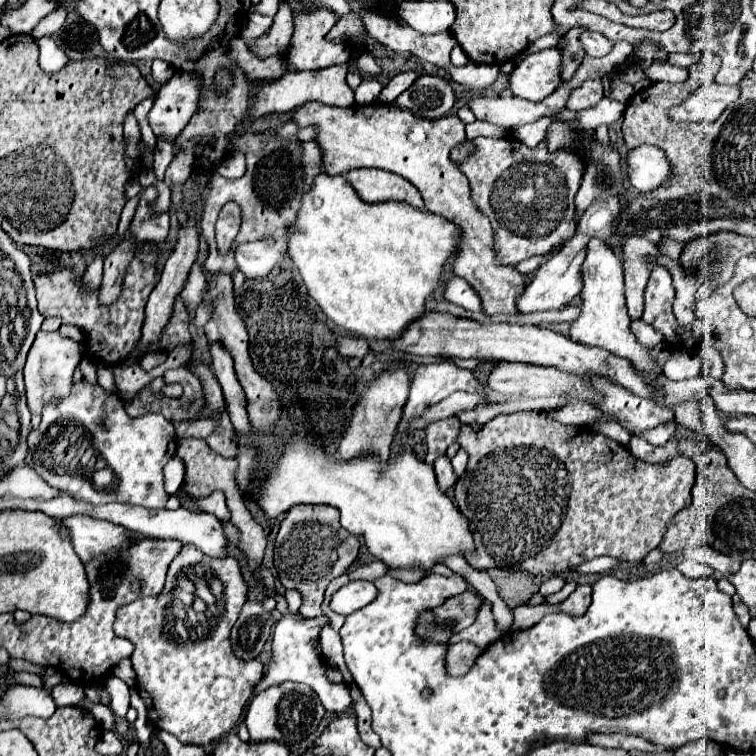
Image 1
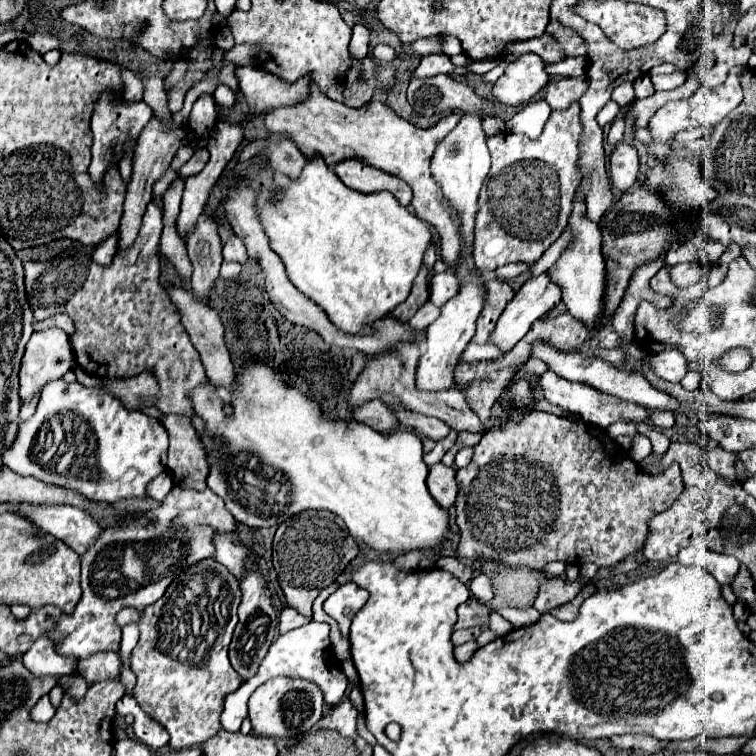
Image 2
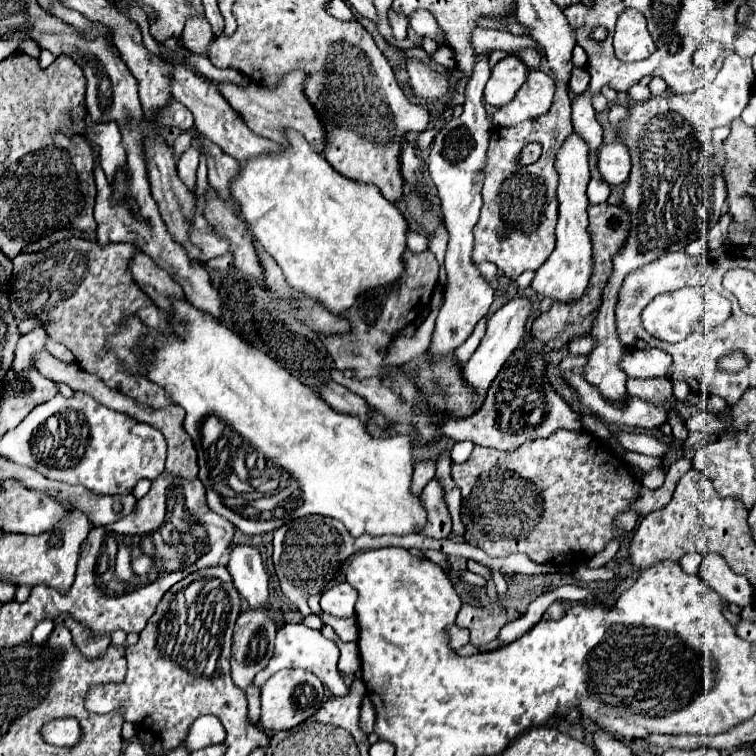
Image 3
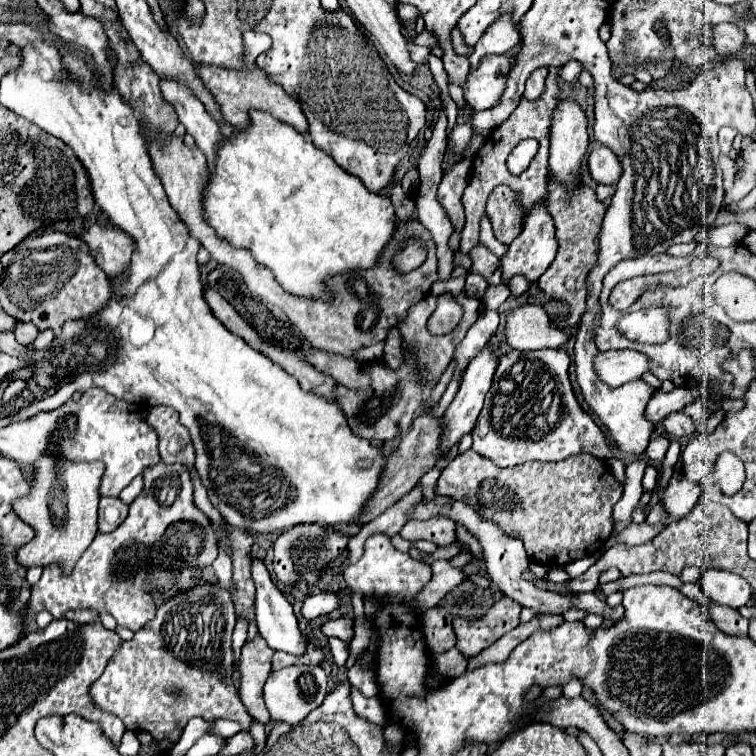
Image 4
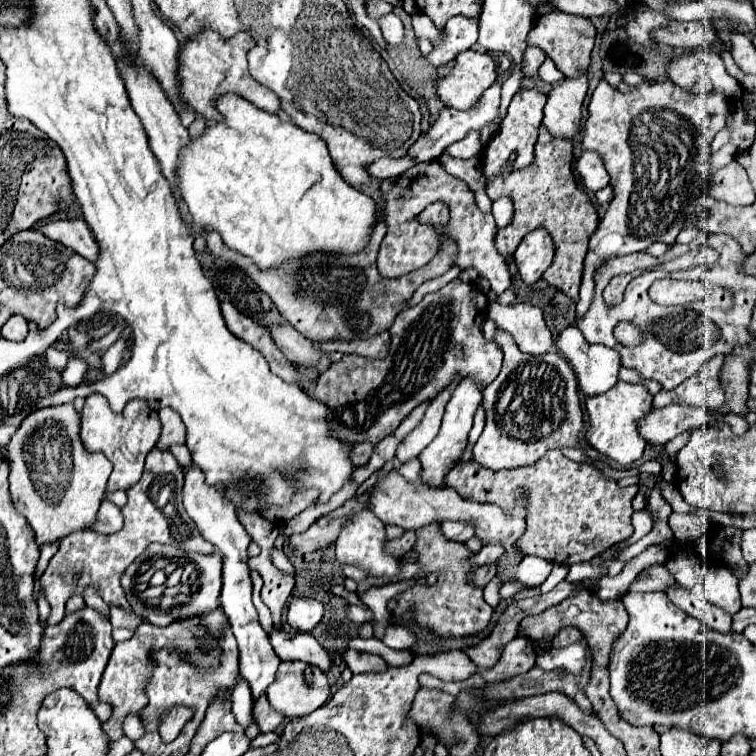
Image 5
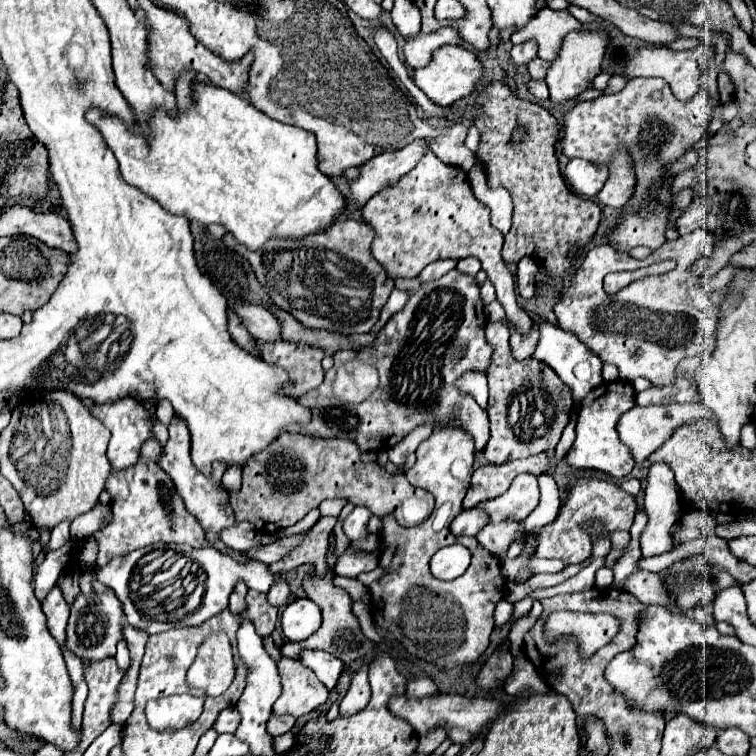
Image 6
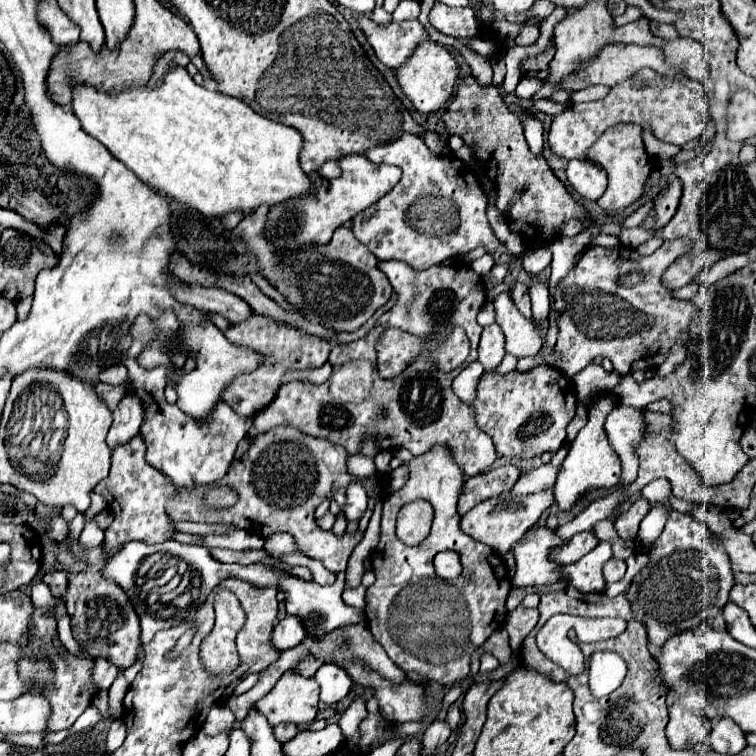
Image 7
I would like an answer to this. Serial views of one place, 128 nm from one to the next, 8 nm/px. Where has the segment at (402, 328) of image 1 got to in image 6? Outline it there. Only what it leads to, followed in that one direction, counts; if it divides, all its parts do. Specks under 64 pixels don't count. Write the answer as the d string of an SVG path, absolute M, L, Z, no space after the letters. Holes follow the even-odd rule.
M196 84L196 88L198 106L192 104L186 114L178 112L178 118L168 116L164 110L156 112L152 124L144 126L144 136L136 136L120 120L104 116L100 110L86 114L86 120L98 126L106 144L112 148L124 180L138 186L172 214L182 214L202 224L222 224L238 244L244 244L252 252L272 238L300 240L328 230L346 210L348 200L338 186L320 172L316 136L308 130L272 120L230 90L204 84Z

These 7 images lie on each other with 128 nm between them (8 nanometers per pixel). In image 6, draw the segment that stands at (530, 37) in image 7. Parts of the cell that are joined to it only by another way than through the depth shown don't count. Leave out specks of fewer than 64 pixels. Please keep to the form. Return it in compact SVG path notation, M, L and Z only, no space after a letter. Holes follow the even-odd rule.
M532 40L514 46L510 54L512 54L512 60L514 60L516 66L528 66L534 58L538 58L538 54L536 54L536 44L532 44Z

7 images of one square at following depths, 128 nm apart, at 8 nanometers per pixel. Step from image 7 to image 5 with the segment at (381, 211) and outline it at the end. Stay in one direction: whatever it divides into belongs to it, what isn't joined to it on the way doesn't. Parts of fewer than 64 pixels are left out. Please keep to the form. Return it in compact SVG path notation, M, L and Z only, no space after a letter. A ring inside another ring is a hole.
M438 160L422 162L410 170L406 170L394 190L386 196L386 224L388 232L384 236L384 242L378 252L378 270L382 276L388 278L398 278L404 276L412 270L422 268L432 260L432 256L438 250L438 234L420 222L416 222L416 216L434 200L444 200L450 206L452 220L448 226L448 234L458 242L458 260L456 264L460 268L474 268L482 278L486 278L496 294L502 294L508 284L510 284L510 274L506 268L504 258L498 254L494 246L494 232L496 232L496 222L492 214L482 214L474 202L474 194L468 188L466 182L460 178L450 176Z

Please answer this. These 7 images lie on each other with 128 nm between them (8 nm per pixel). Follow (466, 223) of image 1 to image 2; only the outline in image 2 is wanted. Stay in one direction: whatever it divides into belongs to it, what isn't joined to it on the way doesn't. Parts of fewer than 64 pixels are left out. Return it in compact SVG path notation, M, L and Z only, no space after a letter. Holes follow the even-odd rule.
M312 84L312 96L304 104L296 104L292 108L276 108L264 114L264 124L270 132L288 132L298 148L308 156L320 154L328 166L334 166L342 160L358 158L368 166L394 174L410 184L414 192L414 212L418 218L432 224L442 240L442 260L448 264L448 270L456 266L462 252L462 230L460 216L450 206L450 202L442 196L442 188L432 176L430 160L434 156L436 146L456 128L460 122L458 114L444 116L432 128L418 128L412 122L398 116L388 104L380 100L370 100L362 108L350 108L346 104L330 100L326 94ZM496 276L492 280L484 280L484 308L476 322L474 342L484 344L488 341L490 334L496 328L500 314L504 312L504 308L512 296L514 296L514 290L506 280L500 280Z

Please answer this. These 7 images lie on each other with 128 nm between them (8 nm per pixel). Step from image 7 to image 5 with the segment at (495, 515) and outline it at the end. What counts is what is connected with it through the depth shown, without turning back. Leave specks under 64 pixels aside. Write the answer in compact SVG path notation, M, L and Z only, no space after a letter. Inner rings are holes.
M442 522L440 530L444 534L444 538L454 540L454 542L466 542L472 538L472 528L464 522Z

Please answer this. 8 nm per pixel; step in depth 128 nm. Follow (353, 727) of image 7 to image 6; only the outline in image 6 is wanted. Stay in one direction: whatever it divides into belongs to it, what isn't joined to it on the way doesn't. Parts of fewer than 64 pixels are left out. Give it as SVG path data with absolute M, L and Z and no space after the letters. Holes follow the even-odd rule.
M366 662L354 672L352 684L350 684L350 688L348 688L348 692L346 692L346 696L344 696L342 704L340 704L340 714L350 716L350 714L362 710L368 704L368 700L370 700L370 686L368 686L366 672L368 672L368 664Z

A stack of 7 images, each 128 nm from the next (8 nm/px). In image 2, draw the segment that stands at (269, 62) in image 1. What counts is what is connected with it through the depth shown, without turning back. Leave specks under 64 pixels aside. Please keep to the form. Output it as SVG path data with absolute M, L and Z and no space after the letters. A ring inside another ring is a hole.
M234 62L224 64L224 68L222 68L222 72L220 72L220 80L222 80L226 86L230 86L234 92L238 92L238 78L234 76L234 74L236 74L234 68L238 68L238 64L234 64Z

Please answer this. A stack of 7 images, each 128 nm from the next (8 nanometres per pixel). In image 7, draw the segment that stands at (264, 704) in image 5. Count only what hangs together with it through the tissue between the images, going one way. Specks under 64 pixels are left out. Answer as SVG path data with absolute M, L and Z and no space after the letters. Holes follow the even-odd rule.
M278 724L274 726L274 736L278 742L288 742L290 738L294 738L298 732L296 724Z

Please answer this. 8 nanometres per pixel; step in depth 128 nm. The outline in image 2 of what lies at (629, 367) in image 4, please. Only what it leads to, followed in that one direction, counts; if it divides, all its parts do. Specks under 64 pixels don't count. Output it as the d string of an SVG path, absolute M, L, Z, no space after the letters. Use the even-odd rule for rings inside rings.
M662 350L662 352L656 352L652 358L650 358L650 366L654 368L654 372L666 380L666 382L680 382L684 378L684 374L688 372L688 366L686 366L686 358L682 352L678 350Z

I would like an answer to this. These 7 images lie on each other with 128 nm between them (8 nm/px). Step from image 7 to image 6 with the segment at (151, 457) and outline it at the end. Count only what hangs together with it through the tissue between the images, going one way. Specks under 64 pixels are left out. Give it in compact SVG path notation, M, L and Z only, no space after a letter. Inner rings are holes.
M178 416L172 420L170 424L170 440L162 452L162 458L160 458L160 466L172 476L174 484L176 484L176 490L178 494L182 496L184 504L186 504L186 510L200 522L204 534L206 534L206 540L210 544L218 542L220 540L220 532L234 526L236 524L236 518L234 518L234 510L230 506L230 494L222 490L222 474L226 468L216 468L216 472L212 474L212 478L206 478L198 472L198 468L192 464L190 460L190 432L184 424L184 420L180 420Z

